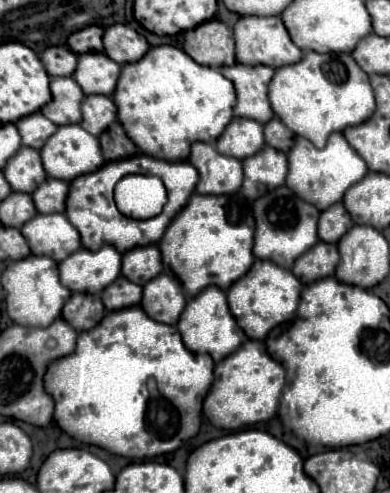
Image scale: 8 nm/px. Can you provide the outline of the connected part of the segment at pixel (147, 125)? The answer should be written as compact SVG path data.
M159 45L151 47L139 61L123 65L117 89L113 93L113 101L117 103L119 123L145 155L165 161L185 161L189 157L191 143L215 143L221 131L229 125L229 121L233 119L235 89L233 83L213 67L199 65L185 51L173 45Z

